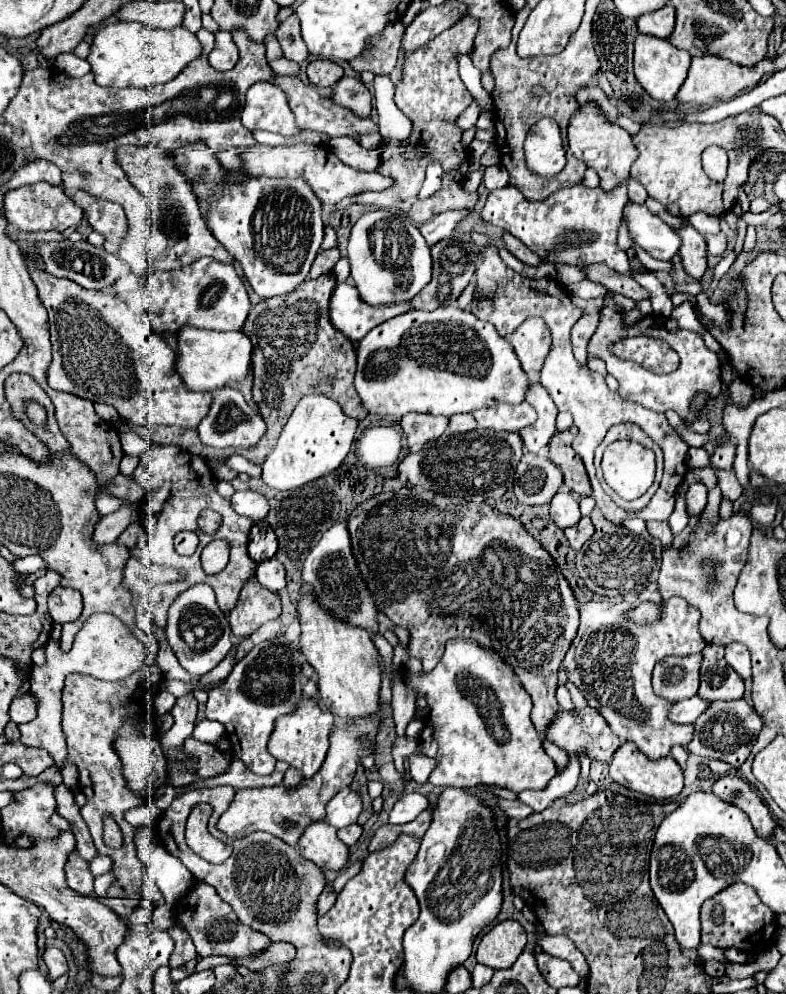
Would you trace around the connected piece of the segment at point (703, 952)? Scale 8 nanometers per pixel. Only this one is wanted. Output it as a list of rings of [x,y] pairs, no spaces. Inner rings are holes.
[[[699,944],[699,956],[705,956],[707,960],[719,960],[719,962],[725,962],[725,958],[723,958],[723,952],[719,950],[719,948],[715,948],[715,946],[707,946],[707,944]]]

